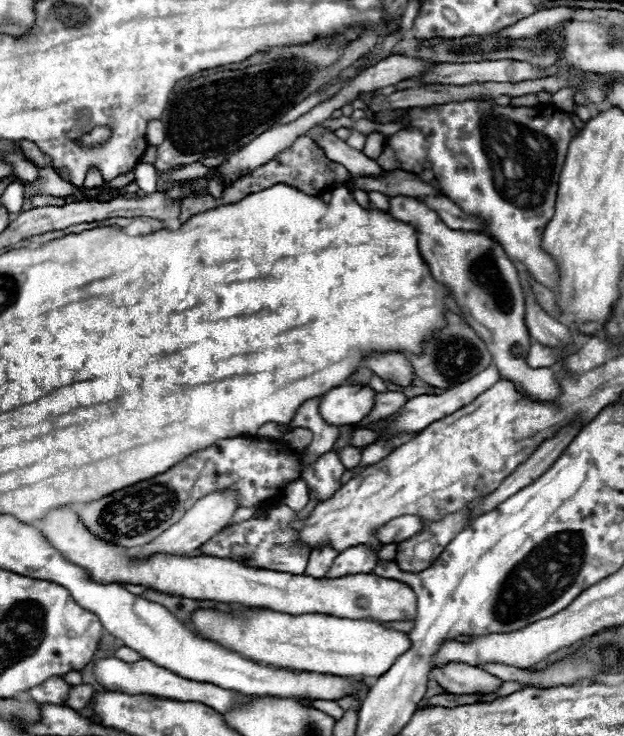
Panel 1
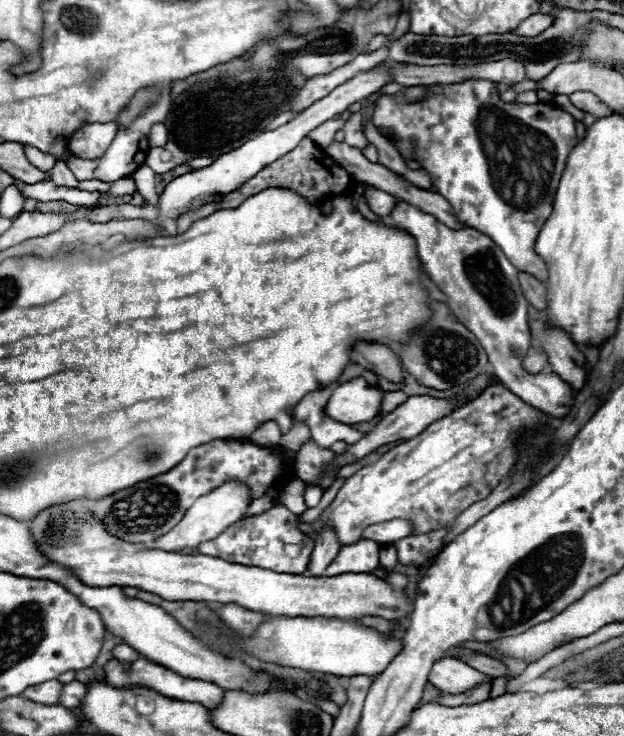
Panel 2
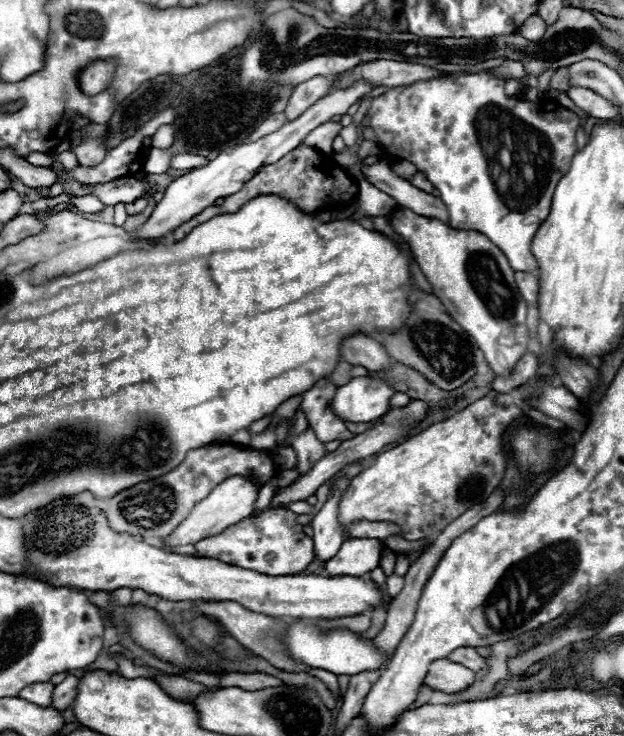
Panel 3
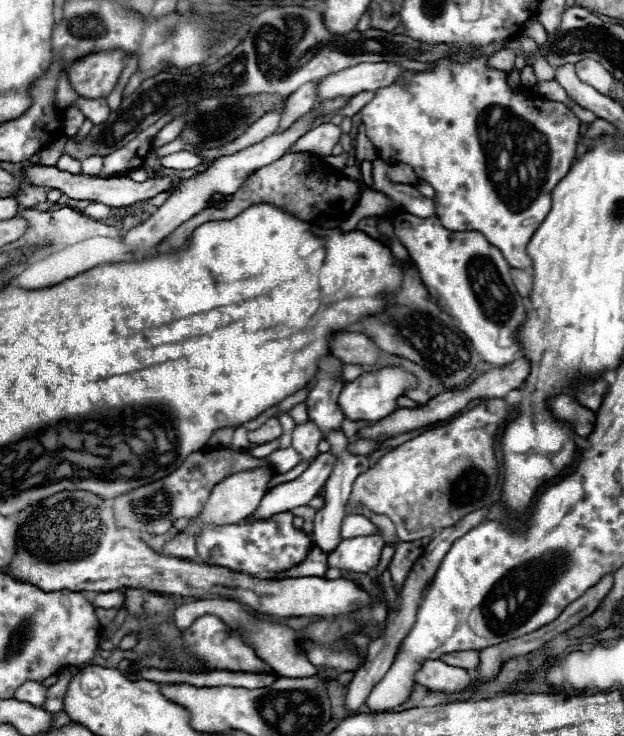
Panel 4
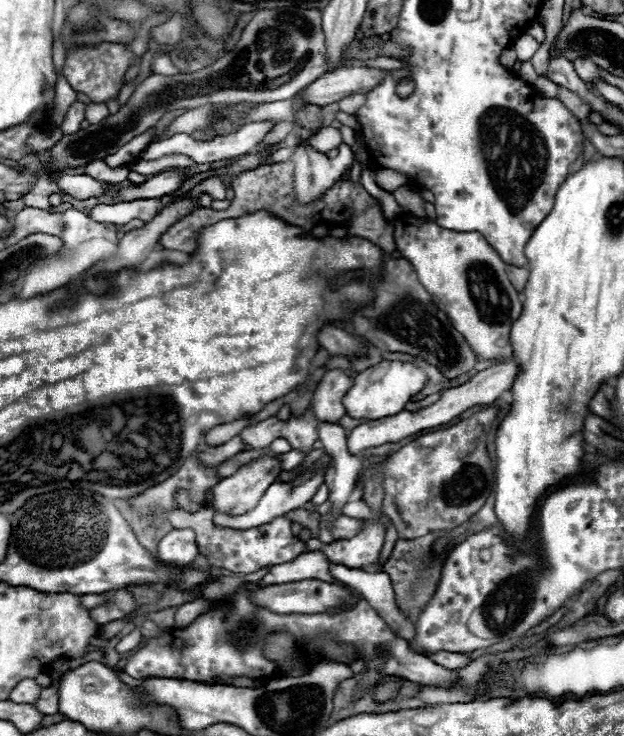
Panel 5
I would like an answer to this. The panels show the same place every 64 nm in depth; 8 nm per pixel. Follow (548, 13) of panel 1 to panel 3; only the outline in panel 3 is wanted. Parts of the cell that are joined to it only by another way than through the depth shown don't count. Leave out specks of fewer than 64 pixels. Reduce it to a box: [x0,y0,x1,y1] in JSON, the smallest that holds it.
[518,14,546,40]

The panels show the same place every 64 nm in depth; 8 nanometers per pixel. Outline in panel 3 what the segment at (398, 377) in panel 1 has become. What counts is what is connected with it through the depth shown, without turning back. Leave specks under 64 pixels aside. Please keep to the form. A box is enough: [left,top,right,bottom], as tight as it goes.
[340,334,390,372]

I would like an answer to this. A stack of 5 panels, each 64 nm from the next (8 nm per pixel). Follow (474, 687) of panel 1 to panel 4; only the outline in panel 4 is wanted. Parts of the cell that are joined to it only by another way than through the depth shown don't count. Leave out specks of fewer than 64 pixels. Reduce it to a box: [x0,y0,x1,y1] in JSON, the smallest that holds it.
[414,660,470,692]

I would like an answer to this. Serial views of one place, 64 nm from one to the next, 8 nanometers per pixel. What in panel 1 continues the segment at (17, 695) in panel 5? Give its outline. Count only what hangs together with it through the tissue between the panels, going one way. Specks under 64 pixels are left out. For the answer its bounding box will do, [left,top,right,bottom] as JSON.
[28,676,70,704]

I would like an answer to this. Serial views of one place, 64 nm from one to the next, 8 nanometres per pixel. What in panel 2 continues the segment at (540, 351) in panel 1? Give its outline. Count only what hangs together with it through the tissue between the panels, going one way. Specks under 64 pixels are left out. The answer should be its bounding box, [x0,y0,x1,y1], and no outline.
[522,348,548,372]

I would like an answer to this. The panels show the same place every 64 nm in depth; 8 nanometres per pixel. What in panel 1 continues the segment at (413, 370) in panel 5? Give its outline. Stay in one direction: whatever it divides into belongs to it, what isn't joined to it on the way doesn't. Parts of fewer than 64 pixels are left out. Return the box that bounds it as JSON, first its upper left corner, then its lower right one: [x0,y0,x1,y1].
[320,384,376,426]

